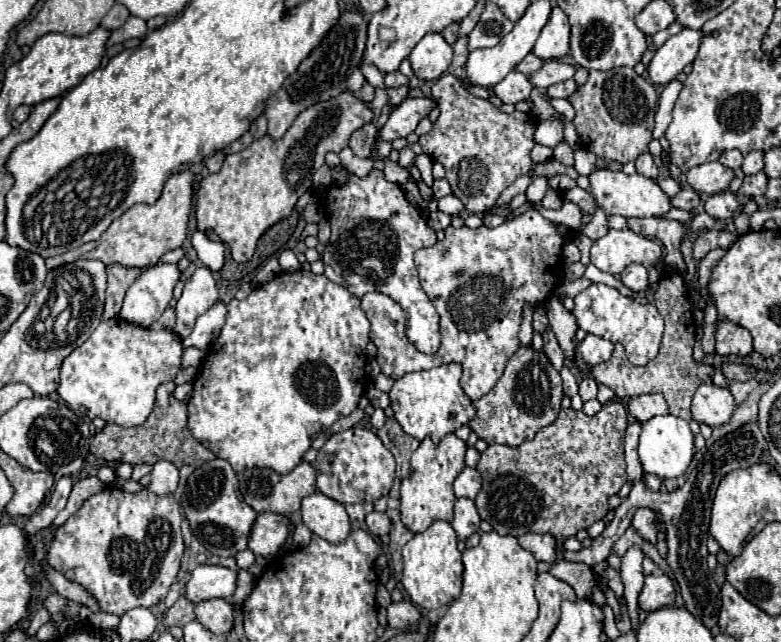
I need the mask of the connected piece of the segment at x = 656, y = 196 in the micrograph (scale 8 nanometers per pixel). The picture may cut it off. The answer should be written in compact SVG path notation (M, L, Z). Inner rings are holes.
M597 168L589 174L589 192L609 216L619 214L627 218L647 218L647 216L661 216L671 208L671 198L659 188L659 184L639 174L627 176L625 172Z

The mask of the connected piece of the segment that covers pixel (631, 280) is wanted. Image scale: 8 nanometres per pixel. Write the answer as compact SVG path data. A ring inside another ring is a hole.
M629 264L621 272L621 282L631 292L643 292L643 290L647 290L647 270L641 264Z

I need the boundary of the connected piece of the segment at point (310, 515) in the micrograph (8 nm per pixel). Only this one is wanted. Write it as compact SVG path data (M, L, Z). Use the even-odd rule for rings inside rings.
M321 492L303 498L301 516L313 534L321 536L331 544L339 544L349 536L351 526L345 506Z

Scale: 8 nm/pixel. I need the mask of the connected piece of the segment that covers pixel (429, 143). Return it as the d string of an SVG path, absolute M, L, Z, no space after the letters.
M443 74L431 86L431 98L439 106L439 118L433 124L431 132L419 138L419 144L425 154L445 166L445 178L449 180L453 194L465 204L471 214L481 214L485 208L495 206L499 194L507 186L511 186L515 178L527 172L535 172L535 176L545 178L567 174L577 180L579 174L575 172L575 168L565 168L555 158L543 164L533 164L529 152L535 144L533 132L537 128L537 122L531 114L517 110L511 114L501 112L489 100L469 94L463 88L461 80L453 74Z

